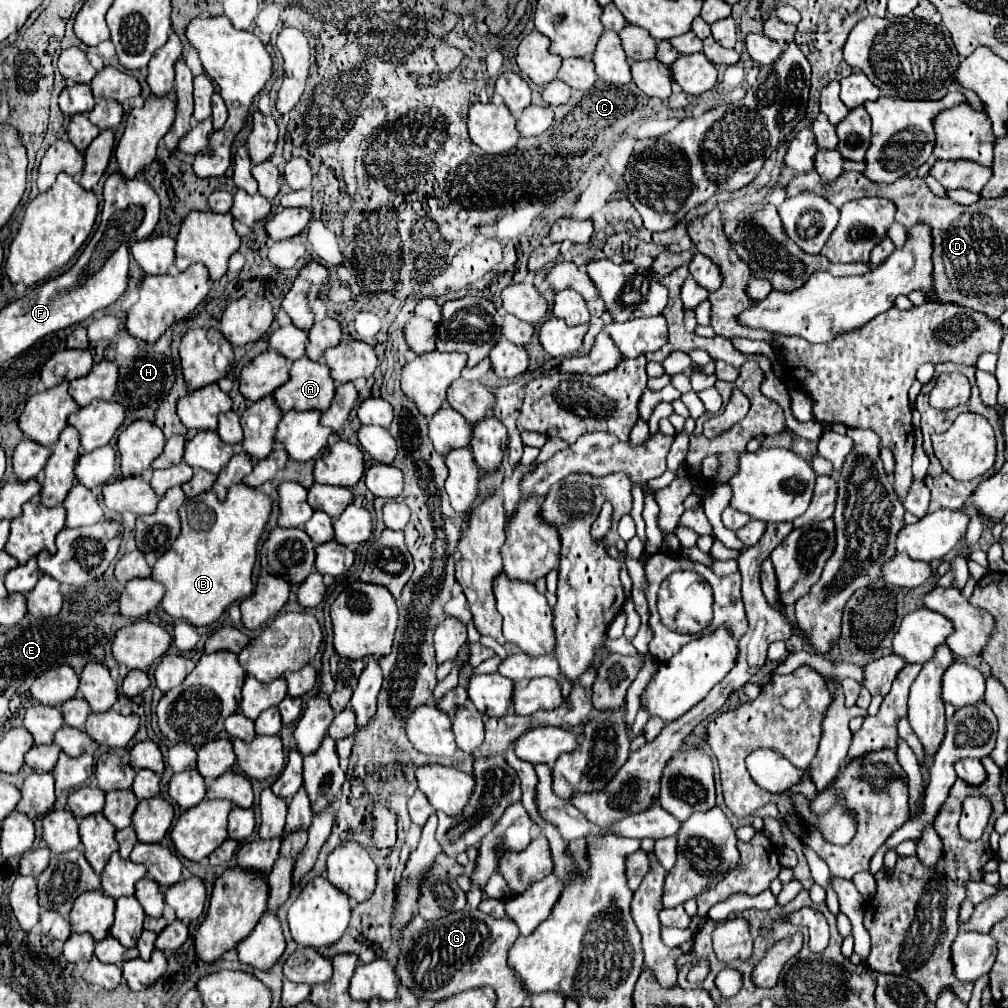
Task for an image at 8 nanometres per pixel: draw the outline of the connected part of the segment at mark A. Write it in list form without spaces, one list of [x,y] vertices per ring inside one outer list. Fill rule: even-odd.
[[[300,358],[292,362],[290,380],[274,390],[276,404],[282,412],[290,410],[322,410],[330,408],[334,400],[336,384],[330,378],[324,362],[314,362],[310,358]]]

